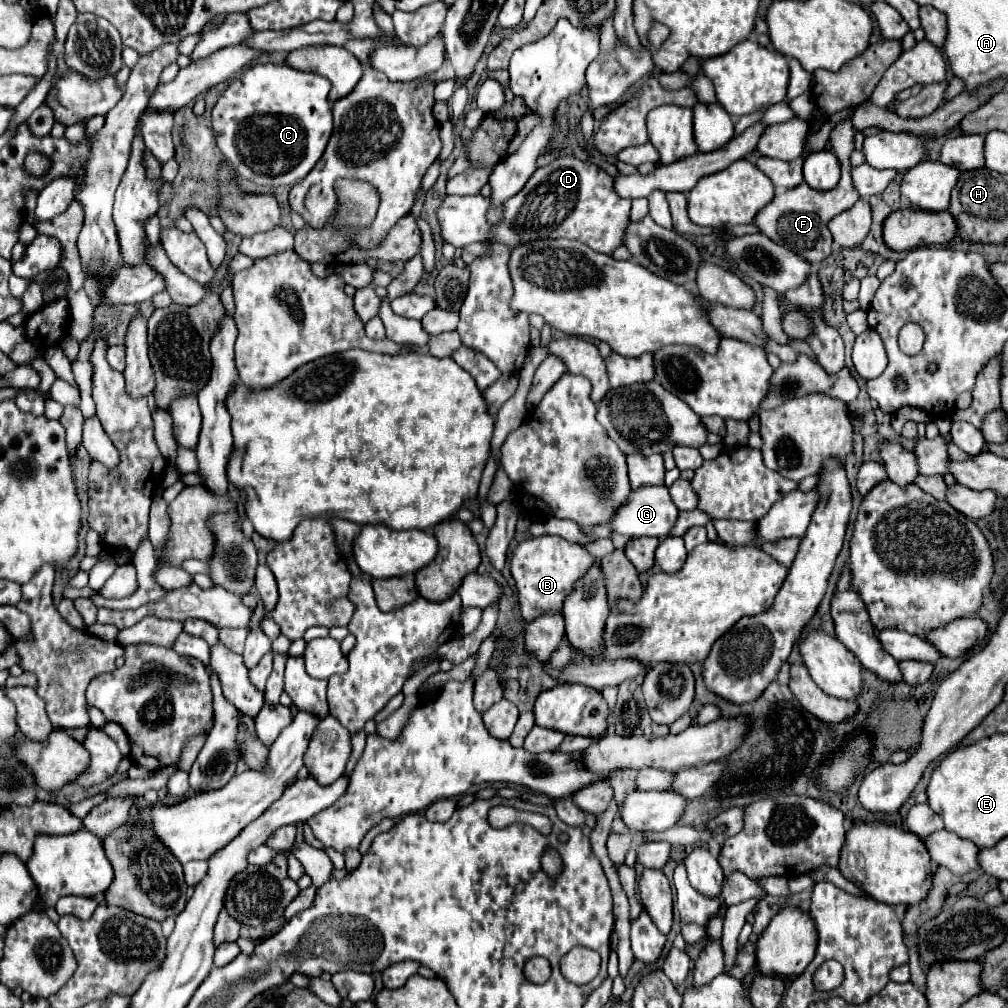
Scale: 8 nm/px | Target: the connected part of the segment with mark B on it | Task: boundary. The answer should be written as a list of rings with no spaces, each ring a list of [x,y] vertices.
[[[556,535],[529,537],[519,542],[510,561],[510,571],[516,581],[518,603],[524,621],[532,623],[544,615],[544,611],[550,611],[550,615],[562,613],[566,597],[572,593],[576,581],[580,581],[592,565],[598,565],[598,561],[584,547],[568,543]]]

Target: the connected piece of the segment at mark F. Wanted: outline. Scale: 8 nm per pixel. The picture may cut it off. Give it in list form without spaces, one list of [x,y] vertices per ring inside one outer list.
[[[850,117],[842,119],[830,133],[832,151],[834,151],[834,155],[838,155],[838,161],[842,167],[838,185],[832,191],[816,191],[816,189],[808,187],[806,183],[802,183],[800,187],[794,187],[792,191],[776,193],[776,197],[772,199],[768,209],[764,209],[764,211],[760,211],[760,215],[756,215],[756,225],[758,225],[760,233],[768,235],[772,241],[780,243],[782,247],[796,251],[800,257],[808,259],[810,263],[820,263],[822,259],[826,259],[830,255],[832,233],[826,229],[828,227],[826,223],[834,215],[850,209],[860,199],[860,195],[852,183],[852,165],[850,165],[850,155],[854,151],[854,135],[856,135],[856,129],[854,129]]]

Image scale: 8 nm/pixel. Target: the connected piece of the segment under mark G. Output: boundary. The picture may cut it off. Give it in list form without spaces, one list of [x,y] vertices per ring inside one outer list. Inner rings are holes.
[[[640,487],[640,491],[632,491],[632,495],[628,497],[628,503],[624,507],[620,507],[620,513],[616,513],[616,519],[612,519],[612,531],[628,535],[628,537],[658,537],[664,539],[670,535],[672,527],[676,525],[678,519],[678,507],[672,503],[670,499],[664,499],[662,495],[658,495],[660,487]]]

